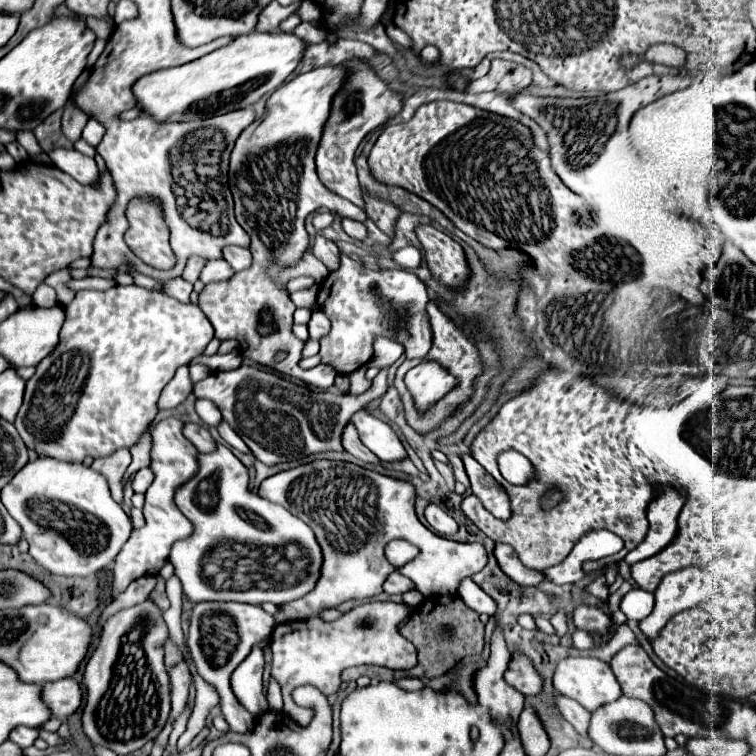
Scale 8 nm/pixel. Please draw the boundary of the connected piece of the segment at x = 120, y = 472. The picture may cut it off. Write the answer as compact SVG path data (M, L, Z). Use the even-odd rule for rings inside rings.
M119 449L113 455L95 459L93 465L91 465L95 471L99 471L107 479L111 495L113 495L113 499L117 503L123 501L121 481L123 481L123 475L125 475L125 471L127 471L129 465L131 465L131 453L129 453L129 449Z

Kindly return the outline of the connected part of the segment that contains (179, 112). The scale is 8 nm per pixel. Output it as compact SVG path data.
M259 33L239 35L229 45L195 59L191 63L161 69L141 77L135 83L135 97L147 115L157 121L193 121L229 113L255 105L263 95L273 93L297 69L305 55L307 43L293 33Z

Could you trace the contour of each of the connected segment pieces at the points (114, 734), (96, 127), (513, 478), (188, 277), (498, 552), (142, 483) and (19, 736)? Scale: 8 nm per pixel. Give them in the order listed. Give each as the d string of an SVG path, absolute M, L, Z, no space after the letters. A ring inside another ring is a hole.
M151 601L133 605L129 609L121 609L105 621L99 647L93 651L83 677L87 699L85 699L85 709L81 719L83 719L83 731L93 745L107 747L117 755L131 755L139 751L145 743L157 739L171 711L169 675L163 661L163 641L167 641L167 637L169 631L163 621L163 613Z
M89 119L89 123L87 123L85 129L83 129L83 139L85 139L89 145L97 147L99 141L103 139L103 135L105 135L105 127L103 127L97 119Z
M505 451L499 455L499 469L501 475L515 485L525 485L531 479L535 479L535 467L533 463L523 457L519 451Z
M191 257L191 259L187 261L185 271L183 271L183 279L185 279L185 281L189 281L189 283L195 283L195 281L199 279L201 269L203 269L203 265L205 265L205 263L207 263L207 261L205 261L203 257Z
M495 543L495 559L501 567L501 571L511 577L515 583L519 583L521 587L527 587L527 585L537 585L539 581L543 581L543 573L539 571L529 571L517 557L517 553L513 549L509 549L509 545L505 543Z
M145 467L145 469L141 469L141 471L137 471L137 475L133 477L133 481L131 481L131 485L133 485L133 491L135 493L145 493L147 491L147 487L153 483L153 471L149 469L149 467Z
M31 727L13 729L11 735L9 735L9 739L11 739L13 743L17 743L21 749L23 749L23 747L31 747L37 737L39 737L39 731L37 731L37 729L31 729Z

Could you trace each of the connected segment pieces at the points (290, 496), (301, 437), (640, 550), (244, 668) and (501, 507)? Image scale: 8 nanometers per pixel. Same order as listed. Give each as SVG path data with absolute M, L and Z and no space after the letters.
M313 461L313 463L307 463L307 465L277 473L277 475L273 475L273 477L269 477L261 483L259 495L273 501L273 503L283 505L293 515L303 519L315 531L315 537L317 537L317 541L323 549L323 569L321 569L321 579L317 581L317 587L311 593L307 593L303 599L297 599L297 601L291 601L287 605L279 607L279 613L275 615L277 623L317 617L319 611L337 607L343 601L367 599L367 597L375 597L375 595L383 593L385 579L389 577L389 573L395 571L395 567L385 559L383 549L393 539L407 539L407 541L411 541L413 545L417 545L421 549L421 553L411 563L401 567L399 571L405 577L409 577L415 583L417 591L421 591L427 597L429 595L455 595L457 589L459 589L461 579L479 573L487 565L487 553L485 553L481 543L449 541L449 539L429 531L417 519L417 513L415 513L415 487L411 487L411 483L379 475L375 471L363 469L363 467L353 465L353 463Z
M241 365L233 371L215 371L207 379L193 385L197 399L209 399L217 405L223 419L247 443L251 453L265 465L275 465L323 451L343 451L341 433L355 411L369 401L379 399L387 391L387 369L381 369L373 385L363 395L335 395L299 387L275 373L263 371L255 365Z
M663 489L655 501L651 501L651 509L647 509L649 519L649 533L641 545L637 545L633 551L625 555L625 563L633 565L643 559L653 557L659 553L659 549L665 549L675 539L678 525L677 517L685 499L677 489Z
M251 649L247 659L231 675L231 689L241 705L257 719L269 711L269 703L263 693L263 651Z
M471 455L463 457L467 475L471 479L471 493L481 499L481 503L497 517L497 519L509 519L511 507L507 501L505 489L479 465Z

